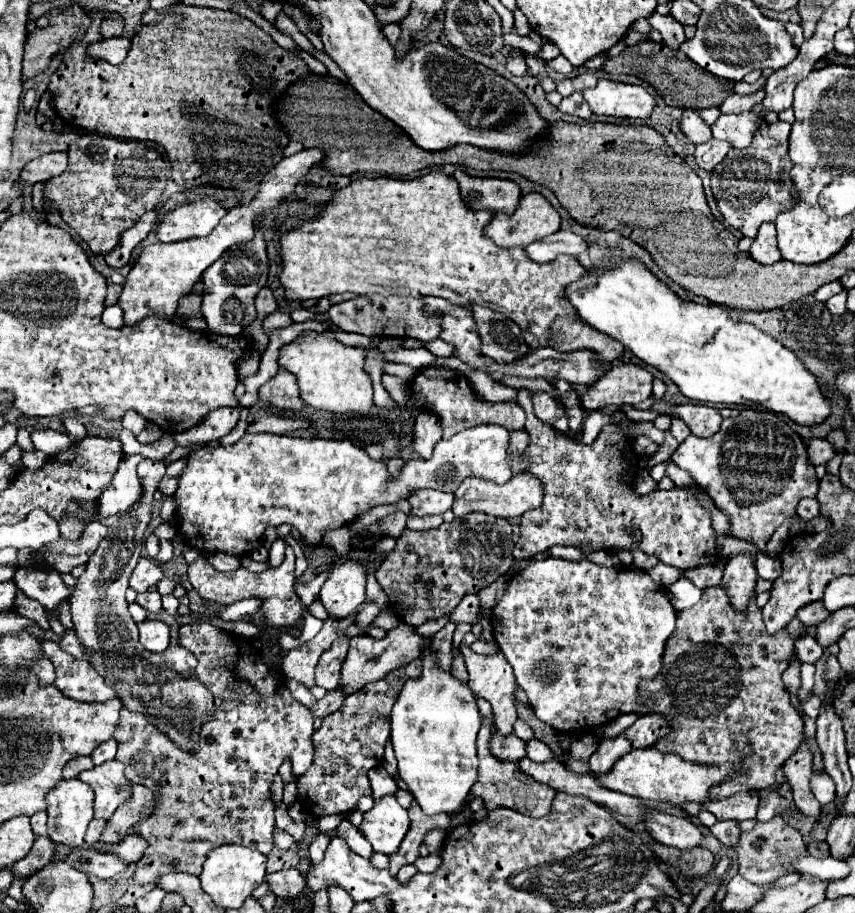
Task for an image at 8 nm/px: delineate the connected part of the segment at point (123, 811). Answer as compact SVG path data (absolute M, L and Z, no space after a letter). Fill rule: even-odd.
M133 784L131 786L131 798L125 800L125 804L121 804L117 808L117 812L107 820L107 826L101 834L101 840L107 844L119 844L127 834L129 828L143 816L143 814L151 814L153 810L153 800L155 794L141 786L141 784Z

